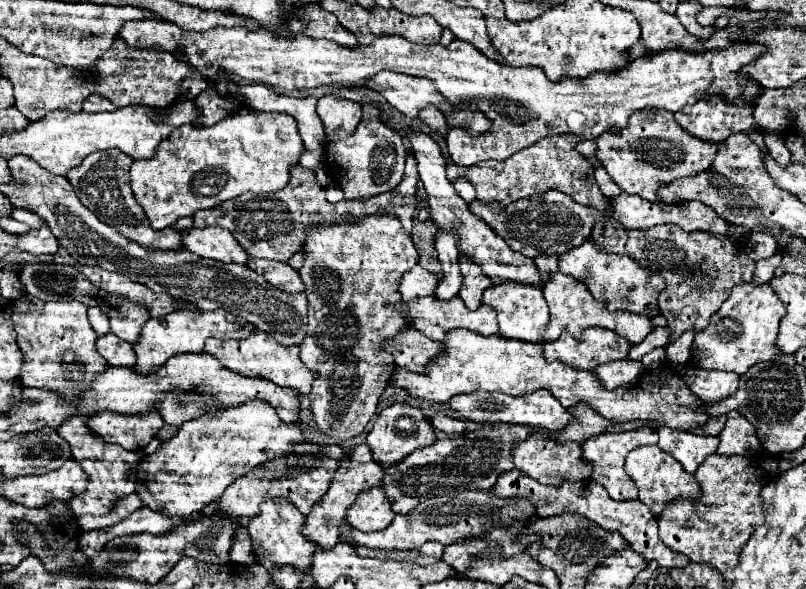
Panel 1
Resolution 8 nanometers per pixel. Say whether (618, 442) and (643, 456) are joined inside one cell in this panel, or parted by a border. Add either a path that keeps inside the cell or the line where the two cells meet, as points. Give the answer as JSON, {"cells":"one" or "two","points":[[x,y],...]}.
{"cells":"two","points":[[638,498],[639,491],[637,485],[633,478],[625,472],[626,457],[638,447],[658,444]]}

